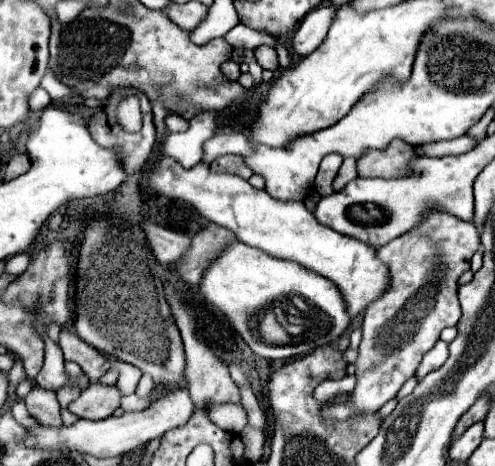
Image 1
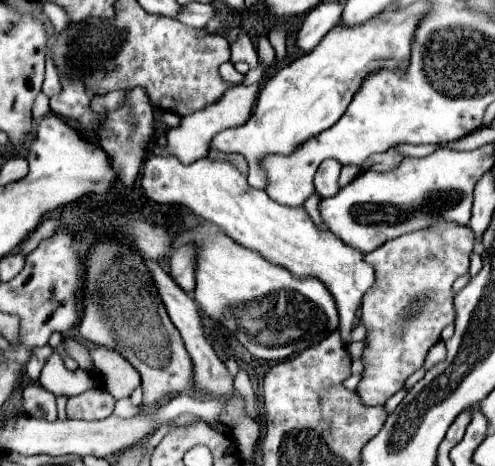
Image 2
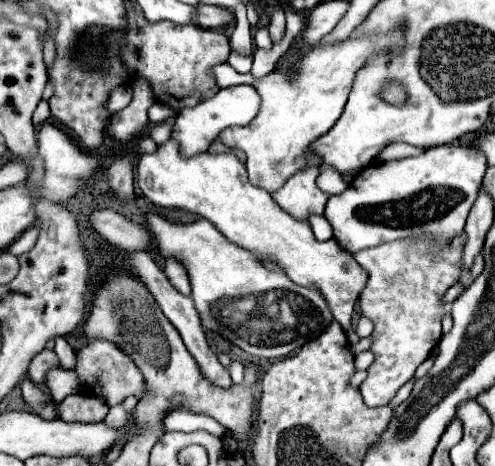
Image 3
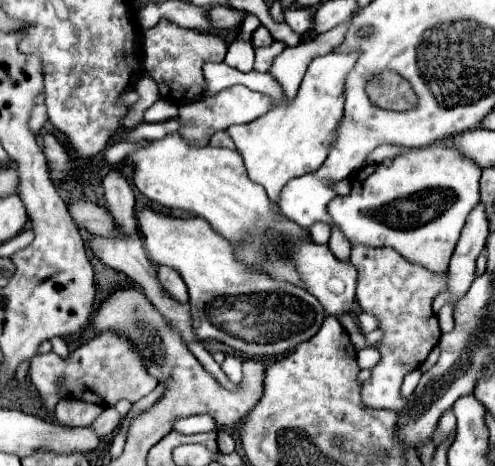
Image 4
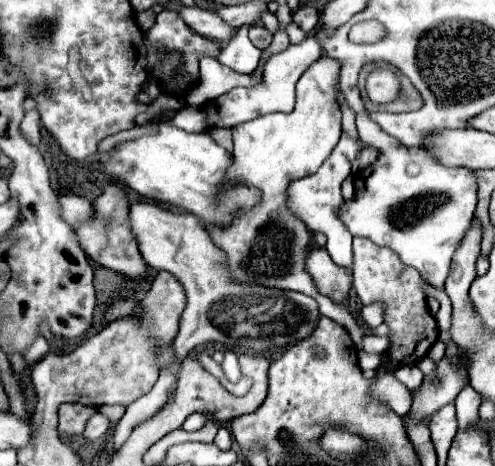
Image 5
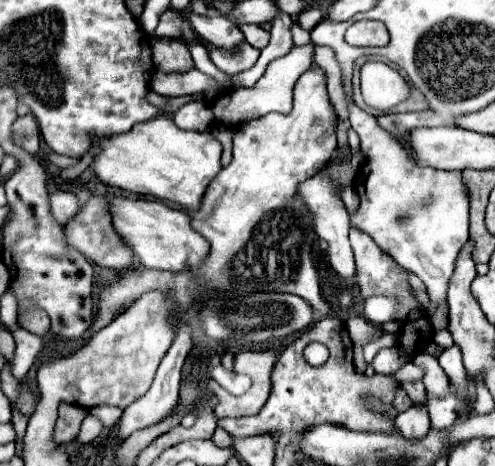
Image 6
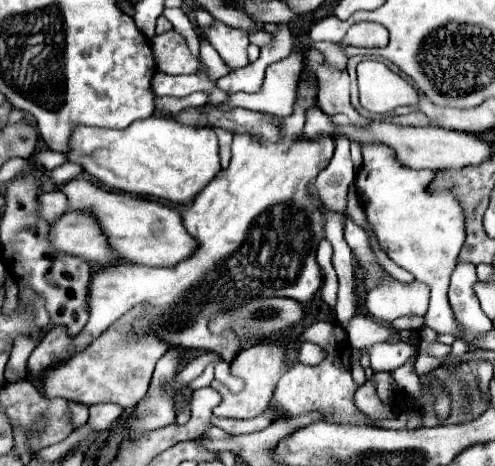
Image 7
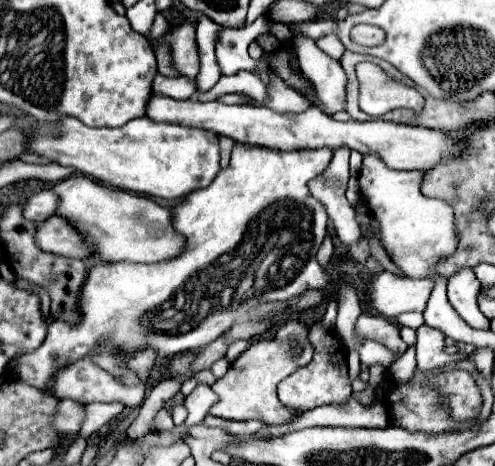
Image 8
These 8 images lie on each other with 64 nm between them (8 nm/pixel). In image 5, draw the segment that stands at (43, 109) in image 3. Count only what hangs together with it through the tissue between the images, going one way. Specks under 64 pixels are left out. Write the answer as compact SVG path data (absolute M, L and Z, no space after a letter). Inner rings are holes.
M36 110L26 112L26 116L20 124L20 130L24 132L26 140L30 140L30 144L34 144L34 146L40 144L40 116Z

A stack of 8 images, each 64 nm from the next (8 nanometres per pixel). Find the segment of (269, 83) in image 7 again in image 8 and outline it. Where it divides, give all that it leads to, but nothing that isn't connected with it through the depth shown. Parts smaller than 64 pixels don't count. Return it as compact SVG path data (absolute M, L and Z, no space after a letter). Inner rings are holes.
M270 72L270 76L272 80L268 84L268 94L270 94L270 102L266 104L268 108L276 112L304 112L312 106L306 96L286 86L274 72Z

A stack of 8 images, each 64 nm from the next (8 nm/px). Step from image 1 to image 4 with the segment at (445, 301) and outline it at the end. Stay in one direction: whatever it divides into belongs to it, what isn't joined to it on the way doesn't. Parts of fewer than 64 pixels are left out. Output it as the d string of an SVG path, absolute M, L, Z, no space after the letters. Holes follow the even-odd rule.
M358 244L352 248L350 262L358 270L356 298L362 310L374 314L384 332L380 342L380 362L372 368L372 378L362 386L362 400L370 408L388 408L400 414L400 408L408 402L400 394L402 380L408 372L416 370L428 356L428 352L440 340L438 318L432 312L432 300L446 288L446 276L428 272L418 264L406 262L394 248L372 248Z

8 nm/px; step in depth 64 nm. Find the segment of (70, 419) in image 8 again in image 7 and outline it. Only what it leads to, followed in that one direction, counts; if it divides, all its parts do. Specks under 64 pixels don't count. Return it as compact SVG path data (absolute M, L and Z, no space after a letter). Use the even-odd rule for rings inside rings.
M68 402L68 410L70 410L70 420L74 428L80 428L86 424L88 420L88 406L78 404L78 402Z

